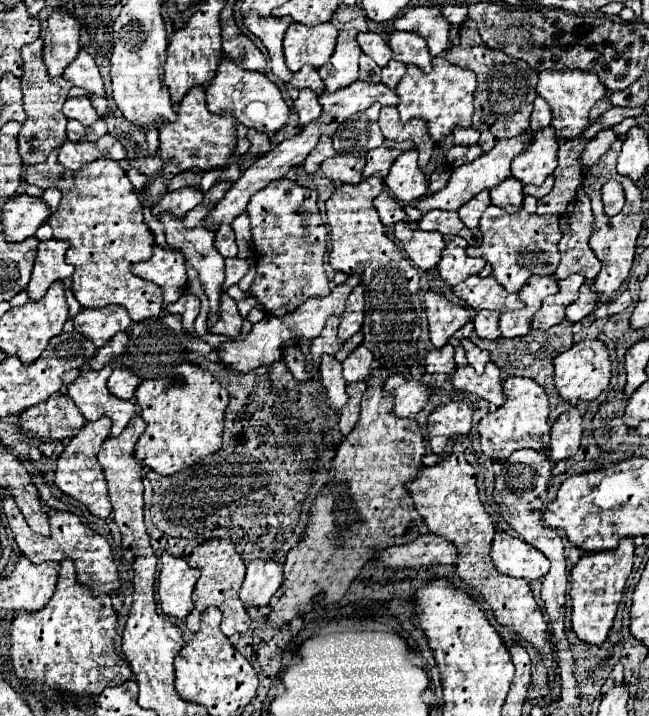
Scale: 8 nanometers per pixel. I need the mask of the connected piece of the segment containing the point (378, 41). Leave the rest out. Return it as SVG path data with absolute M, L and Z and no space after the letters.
M363 31L357 35L357 43L365 55L369 55L377 65L387 65L391 61L391 49L387 41L373 31Z

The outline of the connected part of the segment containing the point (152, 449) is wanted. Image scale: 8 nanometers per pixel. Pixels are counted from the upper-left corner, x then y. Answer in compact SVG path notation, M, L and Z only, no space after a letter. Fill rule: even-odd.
M183 361L177 365L173 377L143 381L135 391L135 401L147 423L147 429L135 447L135 457L141 465L147 465L161 475L173 475L221 449L223 413L229 395L207 369Z

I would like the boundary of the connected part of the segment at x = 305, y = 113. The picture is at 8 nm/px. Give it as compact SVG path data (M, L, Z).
M301 89L297 101L293 103L293 111L299 117L299 125L305 127L309 121L313 121L313 119L317 119L321 115L317 95L313 91L309 91L309 89Z

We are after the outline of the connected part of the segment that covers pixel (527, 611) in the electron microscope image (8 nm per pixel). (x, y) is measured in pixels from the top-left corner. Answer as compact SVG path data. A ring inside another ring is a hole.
M455 443L449 459L443 459L441 463L433 467L423 467L417 479L409 485L409 491L413 495L415 509L425 519L429 531L443 535L457 547L459 557L455 565L457 565L457 575L461 577L461 581L465 581L467 585L473 585L475 591L481 593L481 597L491 607L499 625L511 627L517 637L533 643L541 651L547 645L547 635L545 635L547 623L543 619L539 605L533 599L529 583L525 579L501 575L493 567L489 551L491 551L495 529L493 529L493 521L489 513L485 513L483 503L477 495L475 469L465 461L463 447Z

